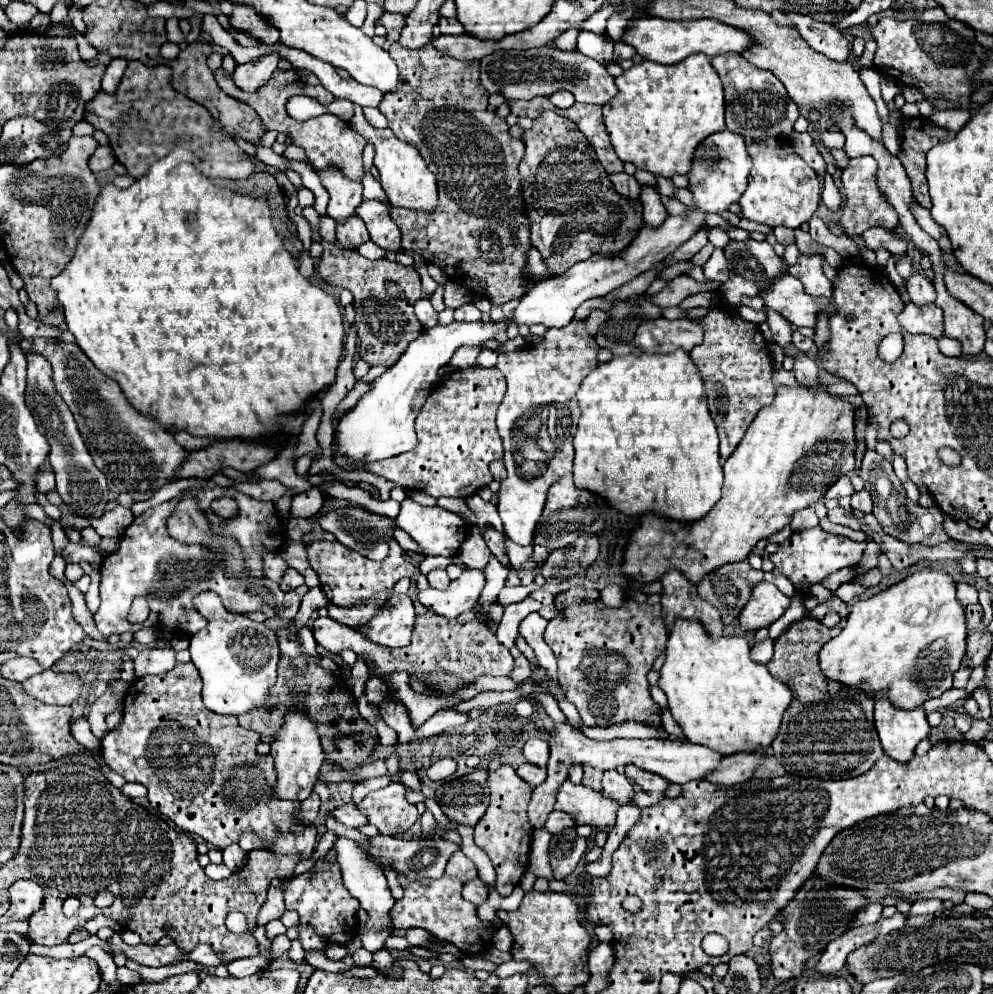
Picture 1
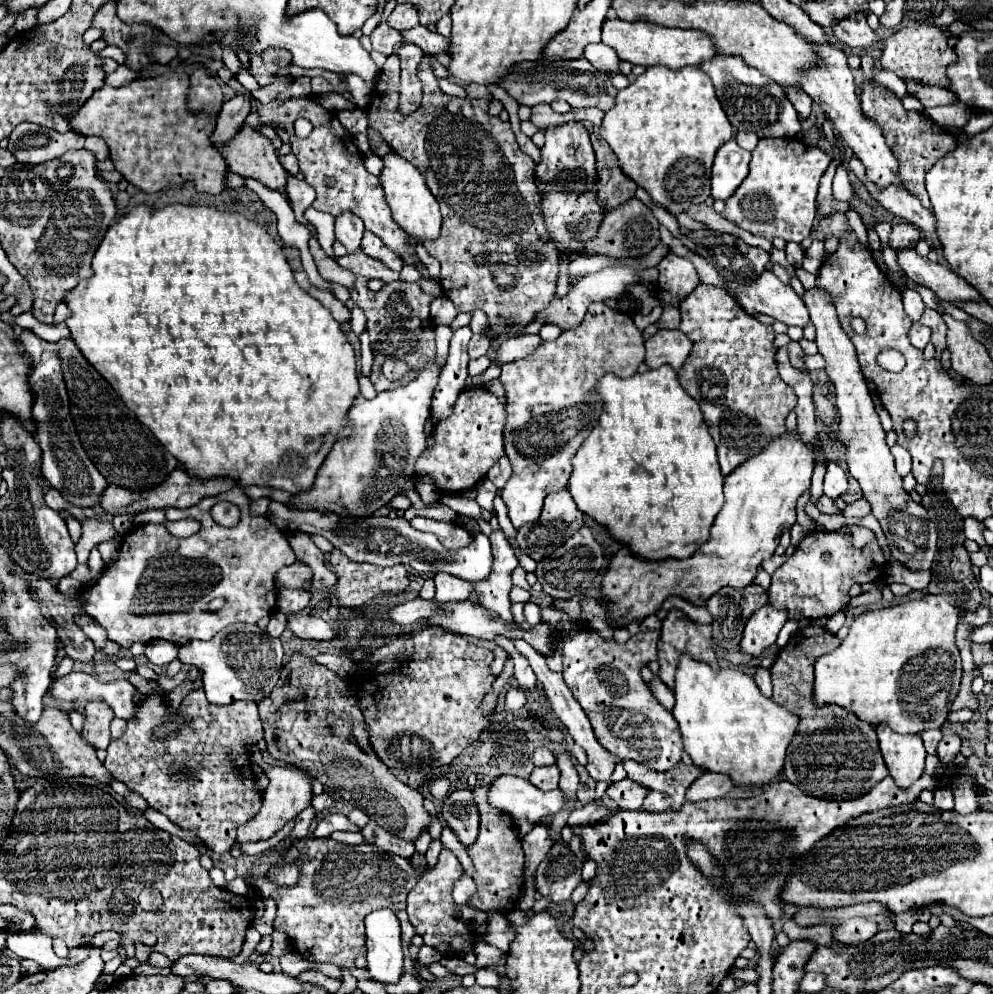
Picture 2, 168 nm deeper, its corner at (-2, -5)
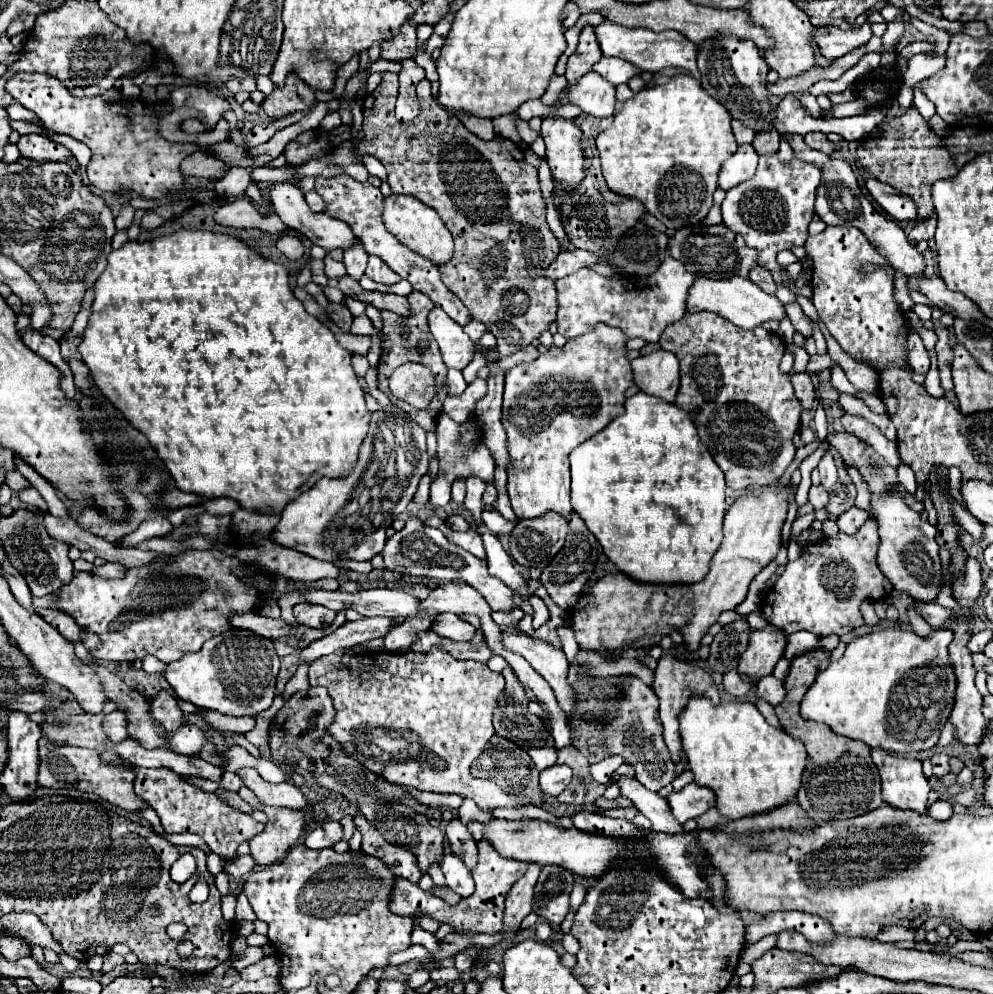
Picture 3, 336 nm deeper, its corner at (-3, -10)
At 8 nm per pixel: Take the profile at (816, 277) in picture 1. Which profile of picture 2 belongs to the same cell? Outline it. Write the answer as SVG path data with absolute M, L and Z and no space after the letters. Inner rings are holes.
M821 289L805 291L805 305L811 315L811 323L817 329L817 347L827 361L827 375L835 385L835 407L839 411L839 429L837 439L847 447L847 465L849 473L859 481L863 497L871 505L871 513L881 523L881 529L887 537L891 551L891 561L897 561L905 569L925 571L931 569L937 553L937 527L927 515L927 509L919 503L913 503L909 493L903 489L903 479L895 471L893 455L885 443L885 431L881 427L879 415L873 407L867 383L857 363L855 347L847 333L841 329L835 307L829 301L829 295Z

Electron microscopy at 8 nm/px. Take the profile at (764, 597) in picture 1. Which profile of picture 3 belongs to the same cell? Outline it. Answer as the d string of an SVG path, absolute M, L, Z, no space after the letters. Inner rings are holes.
M766 624L760 630L752 630L748 648L740 656L738 672L748 674L750 680L756 682L758 678L774 670L776 662L784 654L784 648L786 648L786 634L780 628Z

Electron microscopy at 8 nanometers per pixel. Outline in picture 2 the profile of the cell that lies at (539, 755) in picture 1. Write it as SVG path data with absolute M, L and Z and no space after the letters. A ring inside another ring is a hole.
M545 747L535 749L535 753L533 753L533 763L535 763L535 765L553 765L553 763L555 763L555 755L553 755L549 749L545 749Z

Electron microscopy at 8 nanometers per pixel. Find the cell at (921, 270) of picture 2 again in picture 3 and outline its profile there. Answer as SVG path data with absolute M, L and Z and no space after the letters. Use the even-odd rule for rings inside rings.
M786 134L788 142L792 144L792 150L808 162L814 164L824 164L824 180L818 186L818 194L816 194L816 208L814 212L826 222L826 224L836 224L836 226L856 226L858 230L864 232L864 236L868 238L868 242L888 260L888 264L894 270L900 270L906 276L920 276L926 270L926 260L924 256L916 250L916 246L908 244L908 238L904 234L904 230L890 218L878 214L870 200L860 192L858 188L858 180L850 168L850 164L846 160L834 160L822 152L816 152L812 148L808 148L804 144L804 138L798 134Z

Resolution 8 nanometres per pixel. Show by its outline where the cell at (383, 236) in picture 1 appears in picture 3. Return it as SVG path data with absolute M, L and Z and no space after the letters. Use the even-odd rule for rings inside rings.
M368 256L368 266L366 266L366 274L382 284L396 284L400 280L400 276L390 270L378 256Z

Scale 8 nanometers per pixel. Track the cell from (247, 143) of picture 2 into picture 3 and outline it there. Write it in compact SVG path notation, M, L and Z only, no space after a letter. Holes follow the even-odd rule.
M272 182L268 186L268 194L270 194L270 200L272 200L272 206L276 210L276 214L280 216L280 220L284 224L288 224L290 228L302 232L312 244L318 244L326 250L334 250L334 248L346 248L352 240L354 240L354 234L350 230L348 224L344 224L342 220L336 220L324 212L312 212L302 196L302 190L298 186L294 186L292 182Z

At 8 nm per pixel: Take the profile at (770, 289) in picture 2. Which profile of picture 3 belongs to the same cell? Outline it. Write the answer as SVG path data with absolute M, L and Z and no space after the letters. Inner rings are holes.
M734 276L732 280L698 278L696 284L690 288L690 296L688 296L688 312L696 312L696 310L716 312L740 328L756 328L768 320L780 322L786 318L786 306L774 294L764 292L750 278L740 278L740 276Z

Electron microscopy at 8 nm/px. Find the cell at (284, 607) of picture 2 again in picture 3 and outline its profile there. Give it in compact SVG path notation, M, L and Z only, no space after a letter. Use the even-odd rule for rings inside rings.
M308 602L296 604L292 608L292 612L294 612L298 624L306 624L310 628L326 628L336 618L336 614L332 614L332 610L328 610L326 606L308 604Z

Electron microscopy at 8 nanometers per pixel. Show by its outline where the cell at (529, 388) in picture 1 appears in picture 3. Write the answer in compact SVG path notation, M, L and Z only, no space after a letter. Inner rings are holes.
M596 324L590 332L570 338L566 346L542 352L534 362L522 364L506 372L504 408L502 420L508 434L508 496L512 510L522 518L538 518L548 508L556 508L560 514L570 514L570 468L568 454L586 442L592 434L600 432L620 412L624 412L624 392L632 386L634 374L626 348L628 336L620 328L608 328L608 324Z

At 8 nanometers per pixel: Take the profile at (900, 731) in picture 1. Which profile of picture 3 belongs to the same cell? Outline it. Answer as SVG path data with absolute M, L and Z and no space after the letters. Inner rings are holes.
M884 748L872 750L872 760L882 778L882 798L894 808L910 808L926 814L926 800L930 794L928 778L922 772L922 762L890 754Z

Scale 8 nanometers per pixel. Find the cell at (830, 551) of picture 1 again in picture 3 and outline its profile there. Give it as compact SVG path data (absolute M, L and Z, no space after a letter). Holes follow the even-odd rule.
M868 518L856 534L836 534L824 538L818 544L808 544L802 556L788 562L782 576L776 580L772 590L762 600L762 616L782 628L786 634L794 634L800 628L808 628L816 636L846 634L856 626L864 624L860 614L862 600L880 600L892 592L890 580L880 572L876 564L878 552L878 530L876 520Z

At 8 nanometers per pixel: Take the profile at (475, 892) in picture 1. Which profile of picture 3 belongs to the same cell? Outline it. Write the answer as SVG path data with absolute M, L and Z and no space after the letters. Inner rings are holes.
M444 852L440 868L446 876L446 884L462 898L472 896L474 892L474 880L468 872L468 868L464 866L464 862L460 860L460 856L456 856L454 852Z

